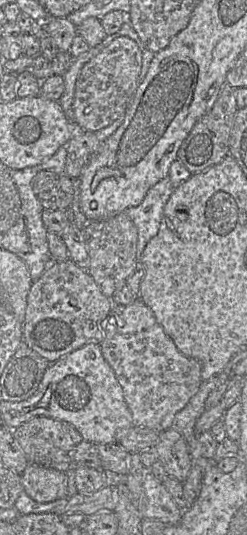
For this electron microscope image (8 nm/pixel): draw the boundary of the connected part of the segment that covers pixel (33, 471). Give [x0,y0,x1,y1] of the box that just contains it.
[20,463,67,503]

